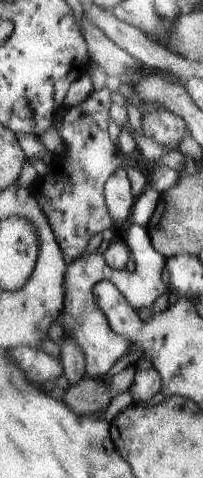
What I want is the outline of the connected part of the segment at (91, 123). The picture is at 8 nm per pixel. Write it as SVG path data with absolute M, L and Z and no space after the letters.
M104 86L101 90L95 90L89 100L68 110L60 131L68 150L63 155L57 155L54 162L48 164L46 175L39 177L31 186L42 208L46 209L46 213L50 216L65 255L72 262L84 256L83 252L87 248L91 248L91 240L95 240L95 236L99 236L99 232L107 232L107 228L113 229L113 224L116 223L106 197L106 184L115 172L128 162L124 152L120 150L115 139L111 138L111 134L109 134L109 118L111 118L111 106L113 106L111 92L110 88Z

